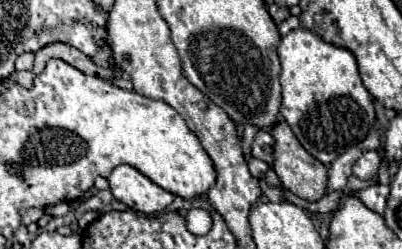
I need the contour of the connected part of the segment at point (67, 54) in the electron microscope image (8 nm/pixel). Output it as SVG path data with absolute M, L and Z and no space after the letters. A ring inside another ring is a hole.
M62 42L46 44L44 48L40 48L40 50L36 52L36 60L34 60L32 72L34 72L34 74L40 74L50 58L60 58L60 60L72 64L74 68L78 68L78 70L82 70L84 74L90 74L90 76L106 78L106 76L112 74L110 68L102 68L102 66L94 64L86 54L82 54L80 50L76 50L76 48L70 46L70 44L62 44Z

